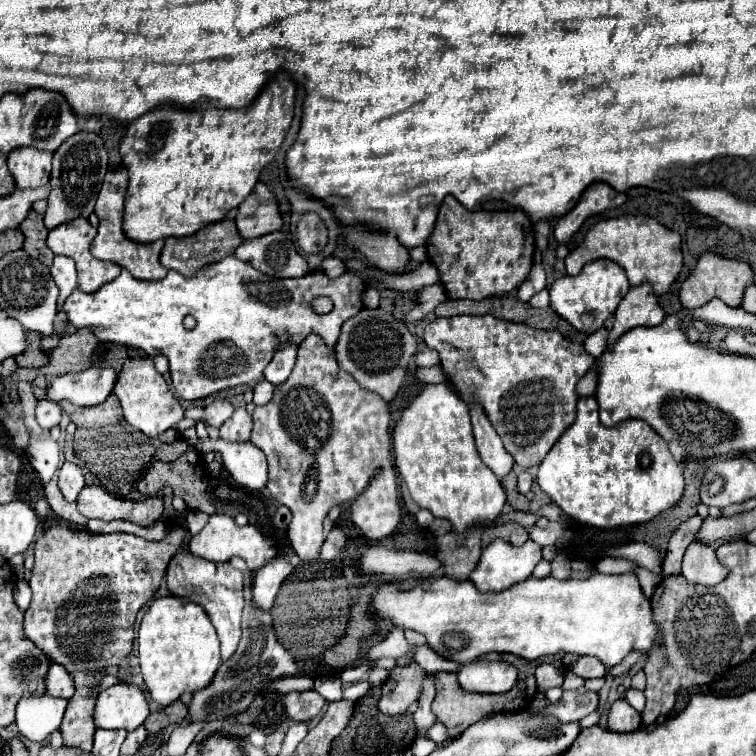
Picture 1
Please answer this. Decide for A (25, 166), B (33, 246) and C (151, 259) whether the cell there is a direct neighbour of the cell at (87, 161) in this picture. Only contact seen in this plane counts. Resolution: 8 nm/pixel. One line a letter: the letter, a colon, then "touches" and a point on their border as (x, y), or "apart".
A: touches (51, 168)
B: touches (44, 223)
C: touches (99, 190)

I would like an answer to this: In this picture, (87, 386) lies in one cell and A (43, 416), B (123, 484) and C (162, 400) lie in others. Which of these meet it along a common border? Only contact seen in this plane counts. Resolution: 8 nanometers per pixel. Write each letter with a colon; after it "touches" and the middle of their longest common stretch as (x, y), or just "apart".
A: touches (52, 400)
B: touches (85, 406)
C: touches (117, 379)

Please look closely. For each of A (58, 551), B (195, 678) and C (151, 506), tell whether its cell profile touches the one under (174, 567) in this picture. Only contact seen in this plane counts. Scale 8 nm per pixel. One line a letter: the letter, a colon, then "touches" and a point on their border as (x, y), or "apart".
A: touches (168, 563)
B: touches (207, 617)
C: apart

